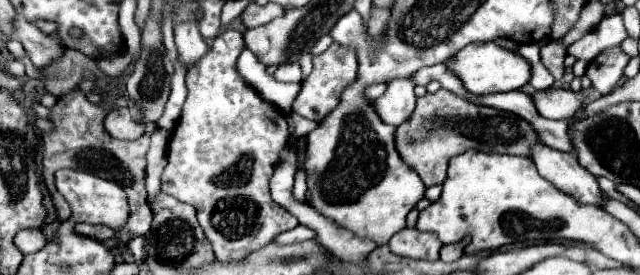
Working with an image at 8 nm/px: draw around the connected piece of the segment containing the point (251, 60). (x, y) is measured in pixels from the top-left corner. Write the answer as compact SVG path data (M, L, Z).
M244 48L238 58L238 72L266 102L278 106L284 114L290 112L296 94L300 92L300 84L284 84L274 80L274 76L266 72L266 66L258 62L258 58L248 48Z

